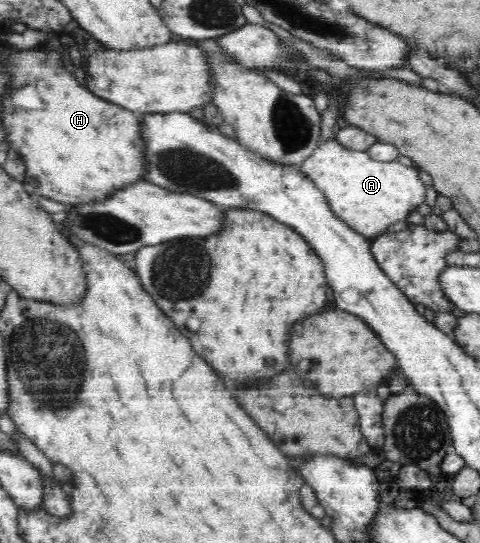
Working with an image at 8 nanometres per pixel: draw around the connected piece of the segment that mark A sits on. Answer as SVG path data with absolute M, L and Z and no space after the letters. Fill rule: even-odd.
M335 135L325 142L321 141L313 154L303 160L299 167L300 171L323 192L331 211L352 230L370 240L386 233L389 226L394 223L406 222L407 216L411 214L412 210L415 211L417 206L425 202L425 194L427 194L426 184L419 180L417 170L405 168L399 162L375 160L366 151L349 149L339 143Z

